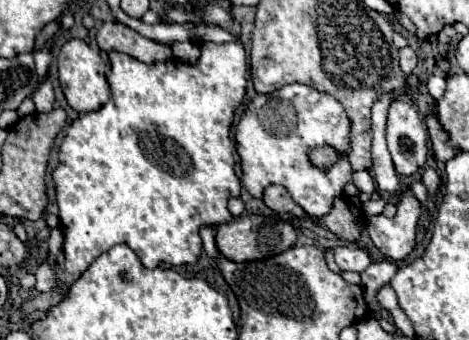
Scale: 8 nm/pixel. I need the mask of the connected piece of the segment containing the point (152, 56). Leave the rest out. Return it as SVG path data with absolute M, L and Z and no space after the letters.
M105 22L97 34L97 42L99 48L105 52L119 50L149 64L174 58L171 47L153 42L145 36L139 36L131 28L121 28L119 22Z

